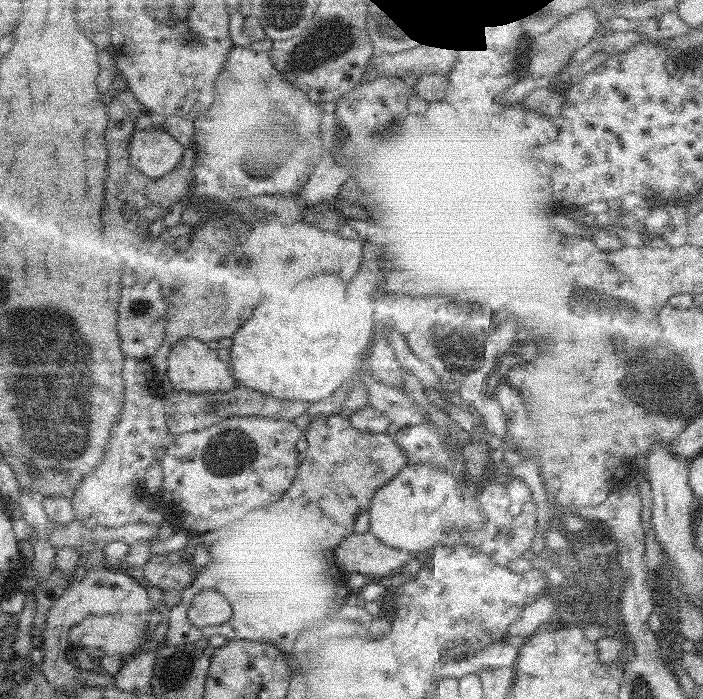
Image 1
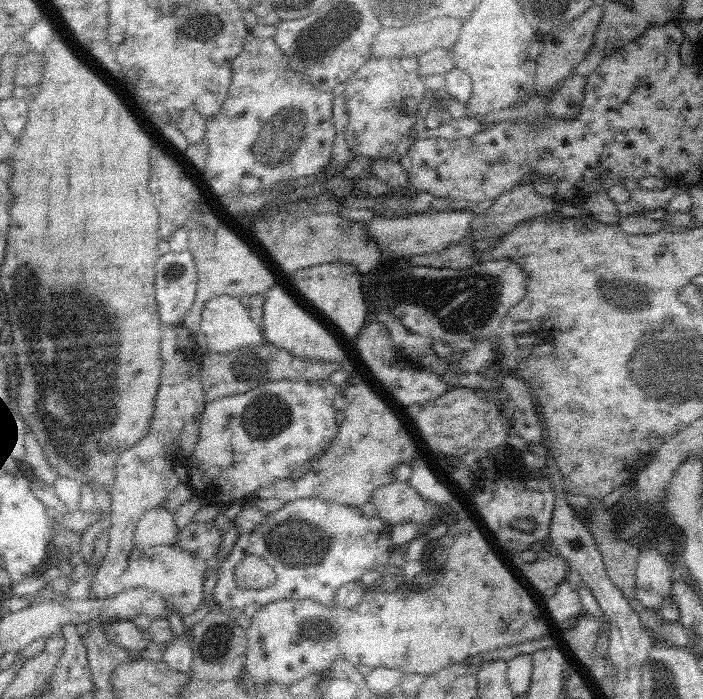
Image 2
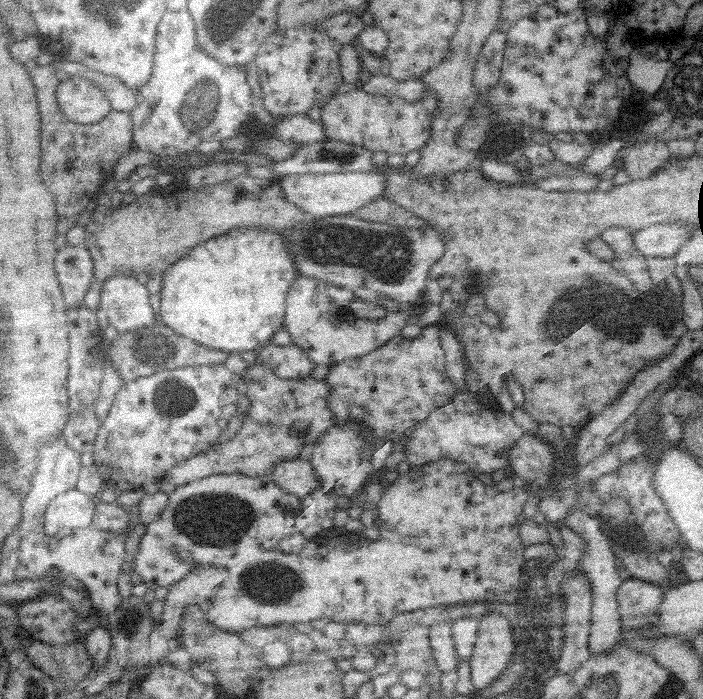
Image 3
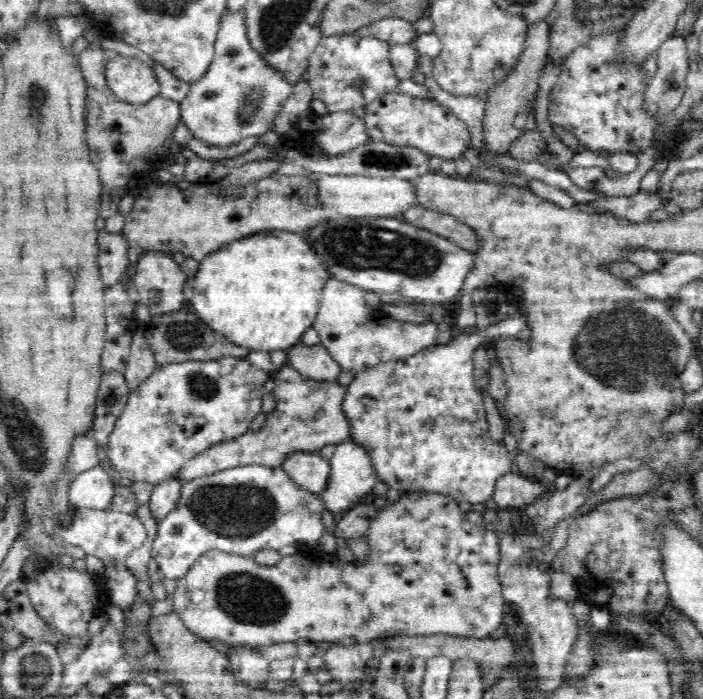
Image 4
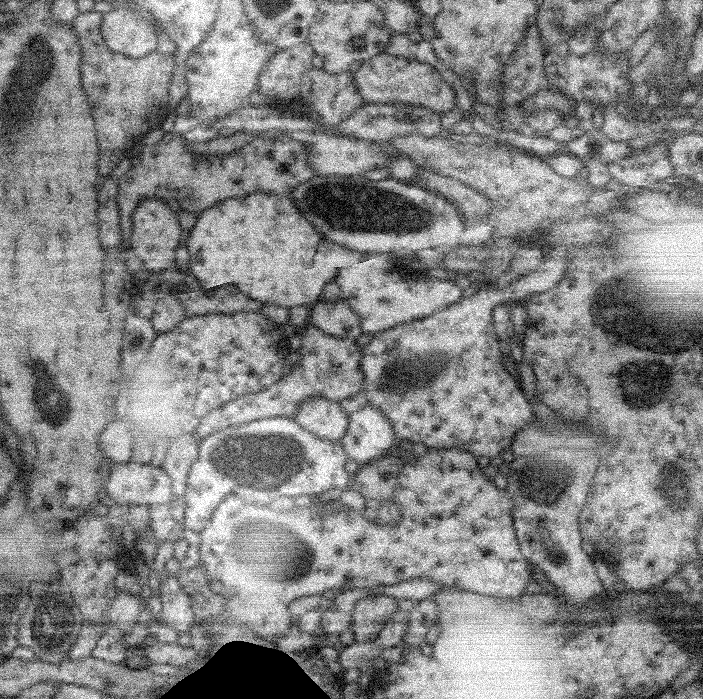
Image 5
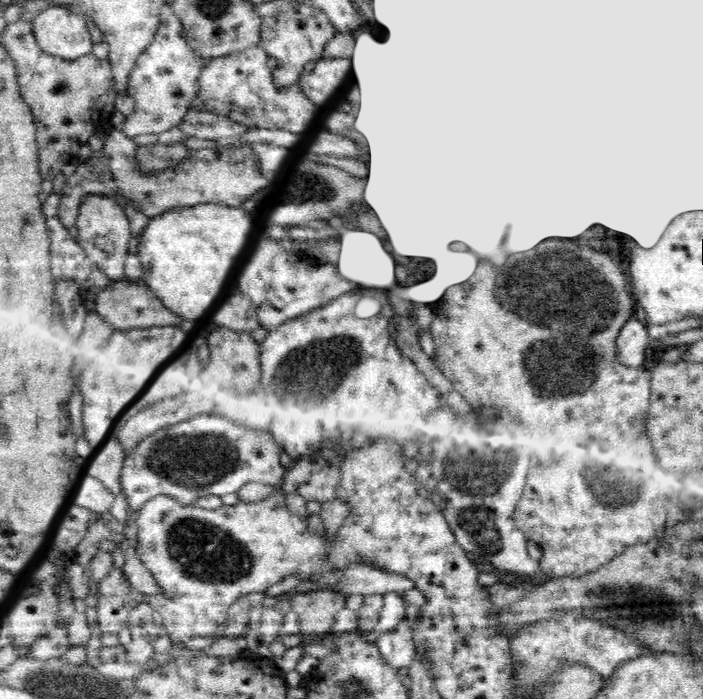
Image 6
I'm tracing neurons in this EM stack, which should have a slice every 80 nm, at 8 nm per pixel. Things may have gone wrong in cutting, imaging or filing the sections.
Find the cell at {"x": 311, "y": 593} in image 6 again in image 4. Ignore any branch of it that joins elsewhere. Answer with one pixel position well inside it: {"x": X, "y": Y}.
{"x": 346, "y": 663}

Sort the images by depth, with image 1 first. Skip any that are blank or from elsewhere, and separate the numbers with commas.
1, 2, 3, 4, 5, 6

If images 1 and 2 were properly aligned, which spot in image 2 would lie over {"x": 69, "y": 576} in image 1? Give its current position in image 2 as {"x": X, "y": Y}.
{"x": 109, "y": 552}

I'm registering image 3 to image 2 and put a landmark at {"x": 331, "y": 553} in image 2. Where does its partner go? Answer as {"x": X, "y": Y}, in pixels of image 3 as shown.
{"x": 245, "y": 532}

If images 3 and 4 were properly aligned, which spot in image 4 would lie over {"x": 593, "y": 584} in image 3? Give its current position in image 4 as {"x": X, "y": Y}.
{"x": 570, "y": 630}

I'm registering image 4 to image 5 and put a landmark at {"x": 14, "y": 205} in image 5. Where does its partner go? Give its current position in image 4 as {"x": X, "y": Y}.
{"x": 16, "y": 247}

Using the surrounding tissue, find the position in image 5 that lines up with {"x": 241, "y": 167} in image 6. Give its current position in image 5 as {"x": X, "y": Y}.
{"x": 282, "y": 157}

